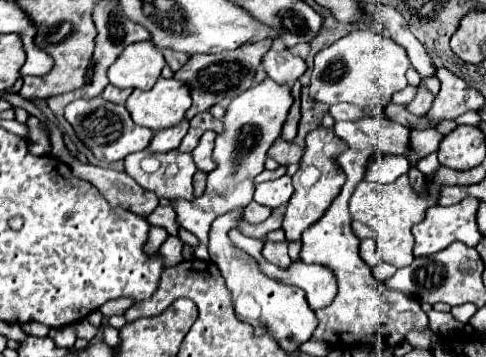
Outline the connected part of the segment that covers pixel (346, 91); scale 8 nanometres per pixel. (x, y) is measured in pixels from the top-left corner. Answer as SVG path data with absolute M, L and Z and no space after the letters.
M354 29L330 47L322 49L314 59L310 97L328 105L348 101L358 107L380 105L386 107L392 93L408 85L404 73L410 67L406 49L370 29Z

